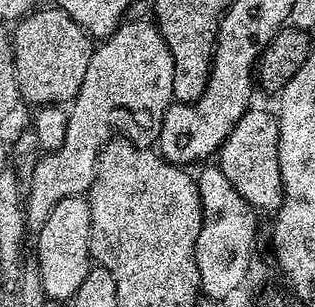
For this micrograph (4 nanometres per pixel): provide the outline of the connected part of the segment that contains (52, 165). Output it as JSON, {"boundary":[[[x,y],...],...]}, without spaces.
{"boundary":[[[127,20],[92,49],[89,72],[81,80],[81,88],[67,112],[65,140],[61,148],[44,153],[33,171],[32,182],[25,187],[25,226],[28,231],[37,232],[49,220],[49,212],[66,198],[86,195],[95,182],[95,169],[99,153],[114,134],[140,148],[147,148],[158,139],[165,112],[173,104],[173,56],[169,44],[161,36],[158,26],[151,20]]]}

